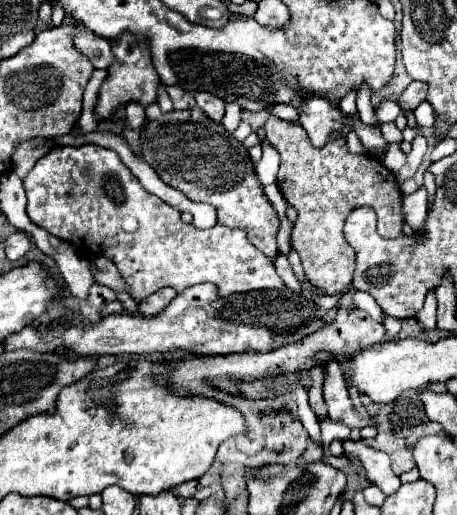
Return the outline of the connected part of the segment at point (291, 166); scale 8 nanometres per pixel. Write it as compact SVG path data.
M271 115L267 119L265 131L267 131L267 141L281 153L281 167L277 173L277 185L279 185L281 193L285 195L287 203L293 205L299 213L295 229L293 229L293 247L297 249L297 253L301 257L303 271L305 271L307 279L313 285L317 285L319 289L323 289L327 295L339 295L351 283L353 269L355 269L355 253L343 237L345 219L357 207L371 207L377 215L377 233L381 237L395 239L395 237L403 235L401 225L405 223L405 213L403 213L403 195L399 189L399 181L377 157L365 155L365 153L353 155L347 149L343 135L331 137L323 147L315 147L309 141L309 135L301 127L301 123L283 121L275 115Z

